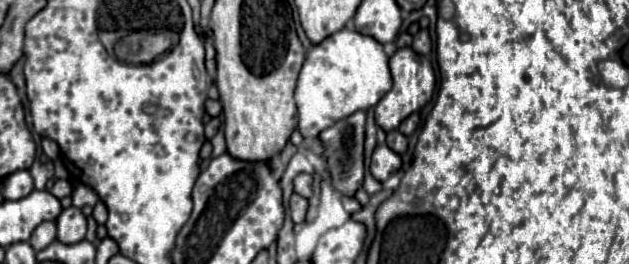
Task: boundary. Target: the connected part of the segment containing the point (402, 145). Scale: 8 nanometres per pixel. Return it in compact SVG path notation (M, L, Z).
M392 129L392 131L388 133L388 147L390 147L392 151L396 151L396 153L404 153L406 147L408 147L408 139L406 139L398 129Z

